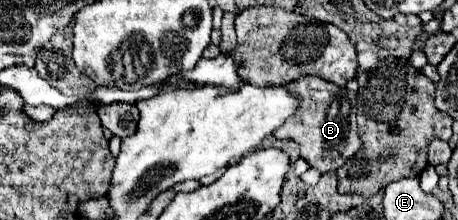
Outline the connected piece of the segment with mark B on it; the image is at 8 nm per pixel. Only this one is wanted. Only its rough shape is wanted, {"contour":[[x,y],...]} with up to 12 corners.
{"contour":[[294,80],[298,112],[274,132],[320,172],[356,150],[356,92]]}

